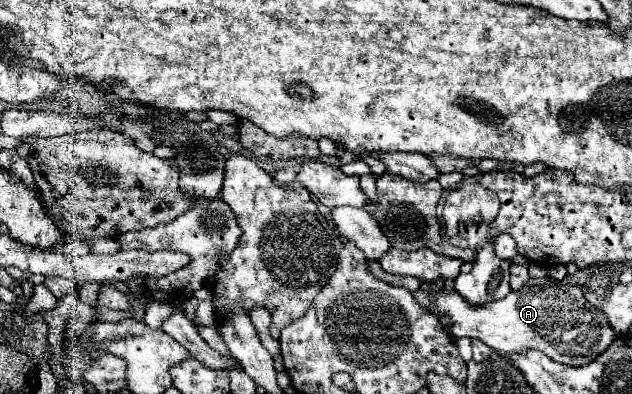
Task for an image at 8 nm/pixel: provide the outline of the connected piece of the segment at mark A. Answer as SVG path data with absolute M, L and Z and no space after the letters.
M550 276L530 278L520 290L512 290L506 298L480 308L472 308L472 304L468 304L468 300L464 300L456 290L436 290L434 294L430 290L418 288L414 292L414 300L432 316L448 318L450 330L456 338L478 338L502 354L520 354L530 348L544 352L554 362L566 366L584 366L602 354L604 348L614 340L614 330L606 316L586 302L582 290Z

